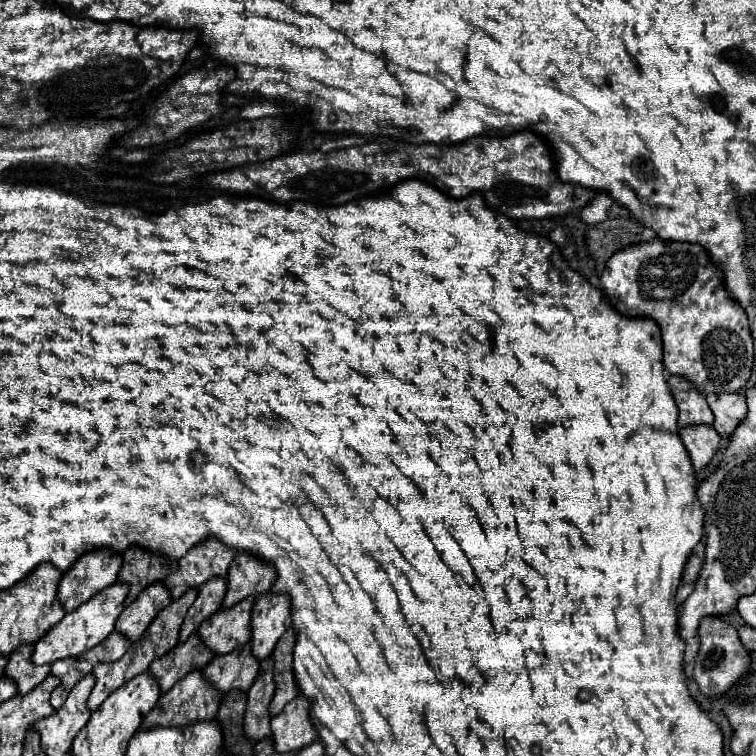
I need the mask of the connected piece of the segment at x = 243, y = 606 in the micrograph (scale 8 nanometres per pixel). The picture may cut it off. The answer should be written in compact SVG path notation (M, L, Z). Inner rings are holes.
M255 596L237 602L231 608L217 610L199 626L199 636L215 654L227 654L235 646L243 646L251 640L251 610Z

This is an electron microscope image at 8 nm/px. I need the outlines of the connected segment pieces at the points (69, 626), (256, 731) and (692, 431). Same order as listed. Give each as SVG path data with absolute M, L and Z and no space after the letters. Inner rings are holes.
M115 582L107 588L103 588L99 594L95 594L89 602L81 604L77 610L67 612L59 624L55 624L39 642L35 642L35 650L33 650L31 660L35 660L37 666L51 664L61 658L79 656L79 654L91 650L93 646L97 646L99 642L103 642L115 630L115 622L123 610L123 602L125 602L127 592L129 592L129 588L125 584Z
M267 656L261 662L259 678L253 682L251 690L247 692L247 714L245 714L245 734L253 740L263 740L271 736L271 714L269 704L275 694L275 680L273 680L273 658Z
M693 424L693 426L685 426L679 430L679 436L691 456L693 468L699 472L701 468L705 468L709 464L709 460L715 456L715 452L719 450L719 434L715 432L713 426L707 424Z

